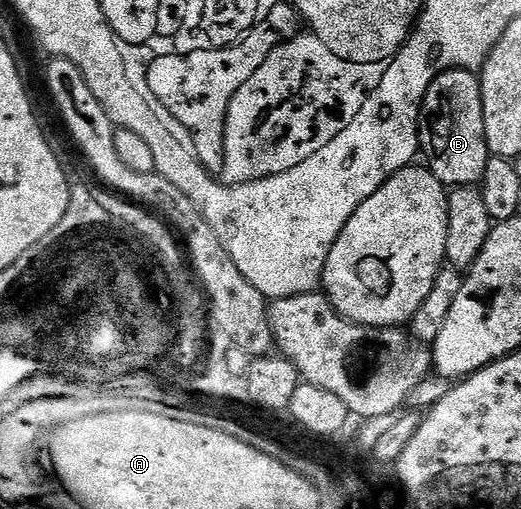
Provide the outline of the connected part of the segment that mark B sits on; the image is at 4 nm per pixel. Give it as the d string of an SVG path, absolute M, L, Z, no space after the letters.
M461 69L457 71L445 71L434 78L432 85L428 85L428 93L422 99L422 111L418 115L418 146L424 159L426 155L426 160L424 160L425 166L447 188L469 187L471 185L481 184L482 178L484 177L486 162L491 159L492 156L488 149L486 134L484 133L484 101L482 100L482 85L479 76L475 74L474 71L463 71Z

